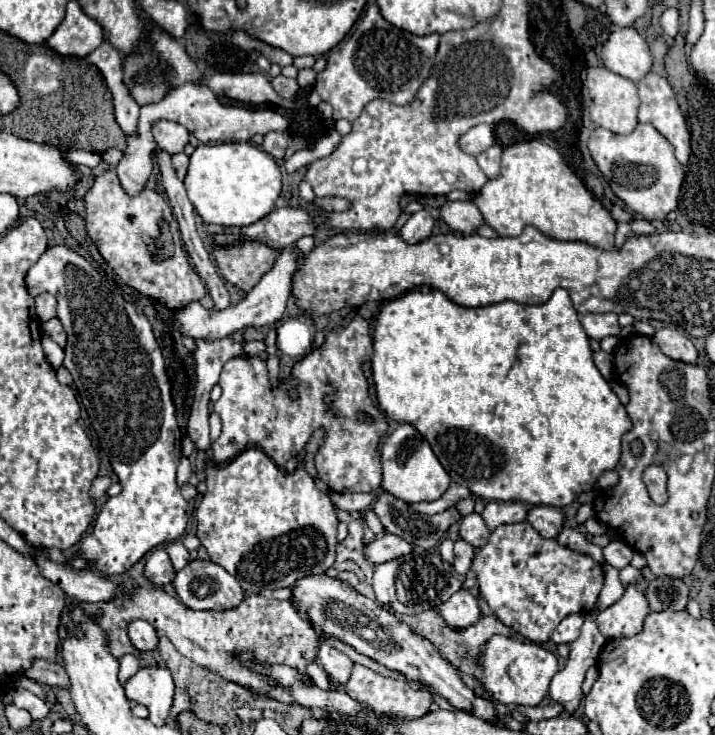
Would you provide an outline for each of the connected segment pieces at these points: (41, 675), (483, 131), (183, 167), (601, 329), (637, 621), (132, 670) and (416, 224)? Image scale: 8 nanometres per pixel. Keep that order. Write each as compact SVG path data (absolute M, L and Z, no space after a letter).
M36 660L30 670L26 670L26 676L48 686L58 686L70 690L70 678L60 662L46 662L46 660Z
M474 126L464 136L460 136L460 140L458 140L458 146L464 152L470 152L472 156L480 154L482 150L490 148L492 144L494 144L494 134L486 126Z
M180 152L180 154L174 154L172 156L172 162L174 162L174 168L176 168L176 172L178 172L178 178L184 178L186 176L186 170L188 170L188 156L184 154L184 152Z
M584 314L582 326L586 334L598 342L606 336L620 336L620 324L616 314Z
M626 586L624 594L610 608L598 612L596 624L604 638L626 638L642 630L642 622L648 616L650 608L646 596L636 590L636 586Z
M126 654L126 656L120 660L120 672L118 672L120 684L124 686L124 682L126 682L130 676L134 676L136 672L138 672L138 660L136 660L136 656Z
M420 210L420 212L414 212L410 214L408 222L402 226L400 230L400 236L410 242L410 244L416 244L424 238L428 238L432 234L432 228L434 228L434 220L432 216L428 214L428 210Z

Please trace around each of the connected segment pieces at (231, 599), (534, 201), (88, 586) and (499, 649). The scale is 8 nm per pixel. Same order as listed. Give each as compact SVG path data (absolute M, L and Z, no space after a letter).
M192 560L188 562L174 578L174 588L180 600L192 608L192 610L226 610L238 606L244 598L242 586L238 586L238 580L228 574L222 566L210 562L210 560Z
M532 138L504 148L500 176L488 180L478 196L474 196L474 202L486 224L500 236L518 236L526 226L534 226L554 240L580 240L602 250L614 248L616 220L566 166L550 139Z
M44 546L36 548L32 552L32 558L38 564L44 578L48 578L56 586L60 586L68 596L72 596L76 600L106 602L106 600L114 598L116 594L120 594L118 586L114 586L110 580L106 580L102 576L96 576L90 570L78 570L68 564L54 564L48 558Z
M494 636L484 646L482 654L482 678L480 688L494 700L508 706L538 706L548 694L552 676L560 670L558 658L534 642L518 642L508 636Z

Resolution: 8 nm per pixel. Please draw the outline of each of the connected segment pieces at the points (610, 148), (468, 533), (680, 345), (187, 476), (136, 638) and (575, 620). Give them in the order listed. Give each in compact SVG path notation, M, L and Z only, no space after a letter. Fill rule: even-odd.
M638 124L636 130L632 134L620 136L614 134L606 128L596 128L590 136L590 152L594 162L598 164L600 172L604 174L604 178L610 182L610 188L614 190L614 194L626 202L626 206L630 208L632 214L642 216L646 220L664 220L668 216L668 212L676 210L678 206L678 196L680 196L680 188L682 188L682 180L684 180L684 170L680 166L680 162L674 156L674 148L670 146L670 142L650 124Z
M468 514L462 518L460 522L460 538L470 542L474 548L482 548L488 542L490 530L488 526L482 522L480 514Z
M664 326L660 330L656 330L654 334L654 342L660 346L660 350L672 358L672 360L682 360L682 362L690 362L694 364L698 358L698 352L692 344L692 340L688 336L684 336L680 330Z
M182 456L178 464L176 482L178 482L178 486L180 486L180 488L182 488L184 484L192 484L192 486L198 486L198 482L200 482L200 480L198 480L198 476L196 476L196 472L192 470L192 464L190 464L190 460L184 456Z
M134 620L128 626L128 636L132 644L142 652L152 652L158 646L158 634L146 620Z
M570 614L556 626L556 630L552 632L550 640L556 642L556 644L572 644L580 636L582 624L584 624L584 616L582 614Z

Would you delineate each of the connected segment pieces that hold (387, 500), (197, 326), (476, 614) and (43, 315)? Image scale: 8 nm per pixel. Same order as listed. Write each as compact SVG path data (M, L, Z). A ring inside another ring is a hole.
M388 492L380 494L380 498L372 506L372 512L378 516L388 534L396 534L424 550L438 546L446 536L450 524L462 518L456 508L448 508L446 512L434 516L418 514L410 508L410 504L394 498Z
M284 248L282 254L278 256L278 260L274 262L274 268L262 276L262 280L246 294L246 298L240 304L228 306L226 310L208 310L200 302L190 302L190 304L182 306L176 312L180 332L184 336L190 336L192 340L220 340L220 338L232 336L234 332L248 328L248 326L254 326L254 328L272 326L274 322L278 322L284 316L286 300L290 298L290 290L292 290L294 270L296 270L294 248Z
M466 588L452 594L450 600L444 602L438 610L452 628L468 628L482 616L476 596L472 596Z
M38 294L36 296L36 314L42 322L56 316L56 298L52 294Z

